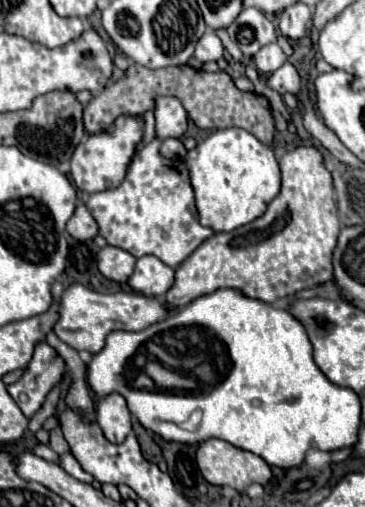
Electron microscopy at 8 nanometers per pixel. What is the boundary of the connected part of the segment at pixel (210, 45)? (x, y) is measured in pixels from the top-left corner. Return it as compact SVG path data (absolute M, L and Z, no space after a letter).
M207 29L201 37L201 41L197 41L197 47L195 47L195 57L201 61L201 63L207 63L207 61L219 61L223 57L223 45L221 45L221 39L211 31Z

